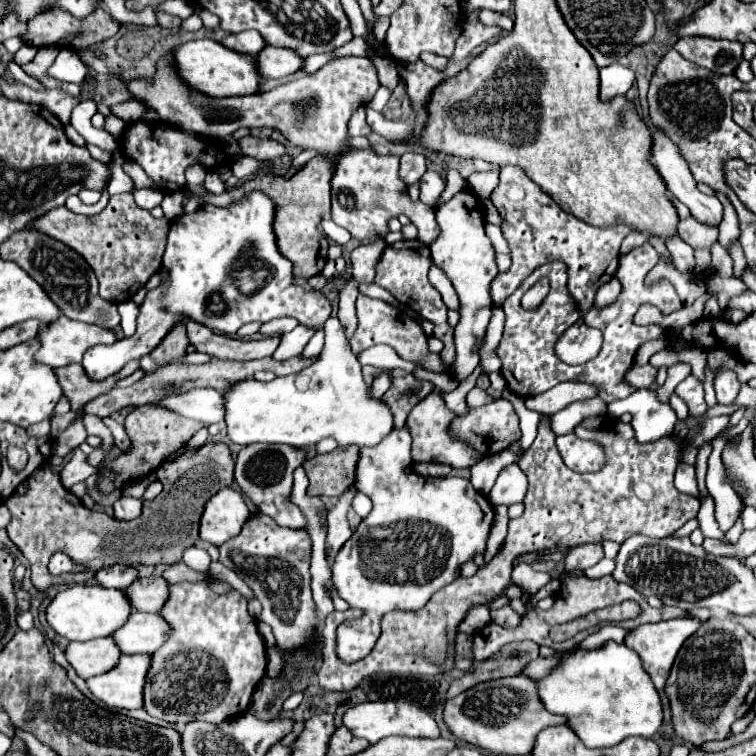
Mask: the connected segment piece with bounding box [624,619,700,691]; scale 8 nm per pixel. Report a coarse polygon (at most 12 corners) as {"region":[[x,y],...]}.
{"region":[[670,619],[628,631],[656,689],[698,621]]}

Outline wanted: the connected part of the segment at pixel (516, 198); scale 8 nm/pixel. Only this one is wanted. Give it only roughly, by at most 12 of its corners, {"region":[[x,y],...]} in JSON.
{"region":[[502,167],[490,201],[512,267],[504,299],[562,259],[582,311],[618,269],[622,221],[594,227],[564,211],[520,167]]}

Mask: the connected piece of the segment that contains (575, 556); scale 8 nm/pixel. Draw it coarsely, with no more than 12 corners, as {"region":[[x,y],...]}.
{"region":[[600,543],[570,549],[566,569],[588,569],[604,557]]}

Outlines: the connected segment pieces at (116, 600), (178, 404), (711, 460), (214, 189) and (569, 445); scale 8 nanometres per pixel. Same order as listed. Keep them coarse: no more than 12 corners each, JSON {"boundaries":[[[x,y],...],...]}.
{"boundaries":[[[72,585],[46,617],[58,635],[112,635],[132,605],[120,589]],[[192,389],[160,405],[204,425],[224,421],[224,395]],[[741,407],[720,431],[708,457],[706,487],[714,497],[714,517],[724,533],[734,525],[742,503],[724,483],[722,439],[745,413]],[[210,171],[204,185],[210,193],[222,193],[224,181],[218,173]],[[574,433],[556,446],[566,465],[578,473],[598,471],[604,451]]]}

